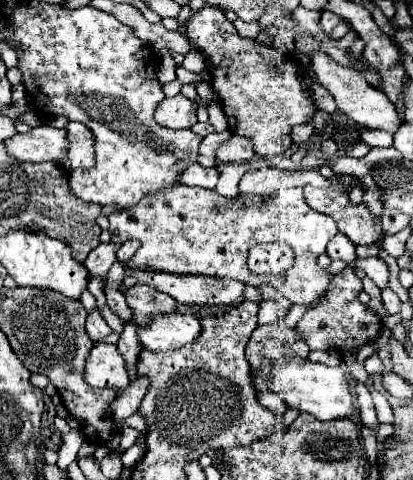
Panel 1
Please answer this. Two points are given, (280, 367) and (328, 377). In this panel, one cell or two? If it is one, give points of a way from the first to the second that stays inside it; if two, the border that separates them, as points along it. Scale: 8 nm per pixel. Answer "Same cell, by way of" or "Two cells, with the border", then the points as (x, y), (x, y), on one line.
Same cell, by way of (319, 386)

